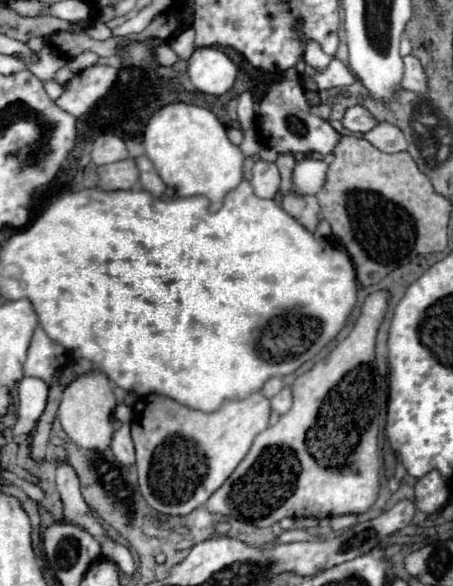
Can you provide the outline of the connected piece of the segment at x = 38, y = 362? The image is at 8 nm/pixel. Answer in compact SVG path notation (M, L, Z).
M37 327L35 335L31 339L31 345L29 345L27 361L23 365L25 375L27 377L39 377L45 383L49 383L53 373L57 369L61 369L65 365L65 361L67 361L65 347L51 341L49 335L41 327Z

